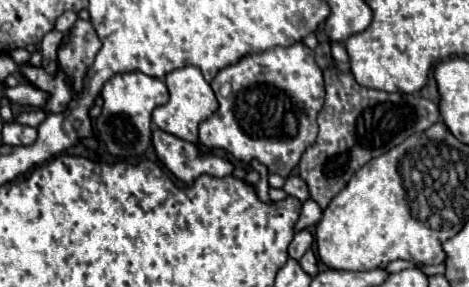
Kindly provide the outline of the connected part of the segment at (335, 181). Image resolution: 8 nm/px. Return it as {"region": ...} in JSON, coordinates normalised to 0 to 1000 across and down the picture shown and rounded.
{"region":[[[704,237],[691,251],[695,348],[678,397],[678,481],[648,530],[635,606],[657,641],[661,690],[691,732],[704,697],[742,641],[746,613],[793,551],[823,537],[857,488],[887,460],[904,460],[938,418],[934,369],[921,348],[883,328],[832,328],[763,300],[746,244]]]}

